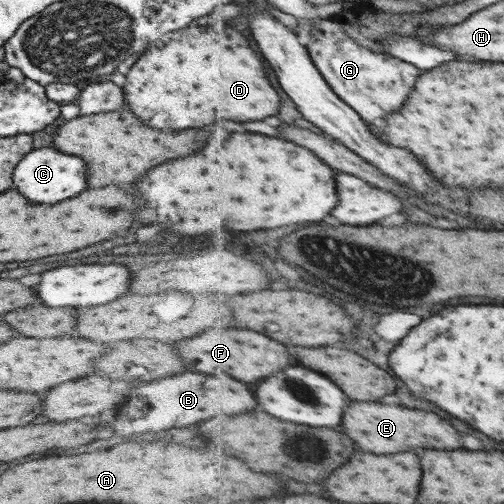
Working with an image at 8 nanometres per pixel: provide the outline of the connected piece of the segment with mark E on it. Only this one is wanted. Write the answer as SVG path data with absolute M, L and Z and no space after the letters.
M353 402L347 408L345 416L345 430L347 434L367 452L375 454L393 454L393 452L415 452L417 448L441 448L441 450L455 450L461 448L459 432L445 420L439 420L437 414L429 414L423 410L411 410L405 406L387 406L375 402Z

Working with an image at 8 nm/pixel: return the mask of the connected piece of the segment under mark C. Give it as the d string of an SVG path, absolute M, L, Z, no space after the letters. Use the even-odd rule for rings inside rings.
M37 148L25 154L13 168L13 188L33 204L57 204L65 198L77 196L85 188L85 166L77 156L55 152L53 148Z

